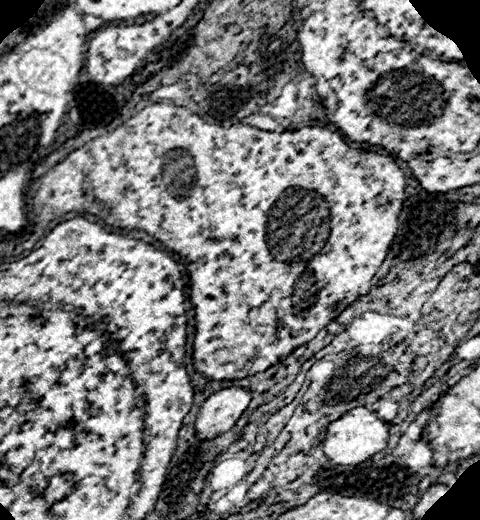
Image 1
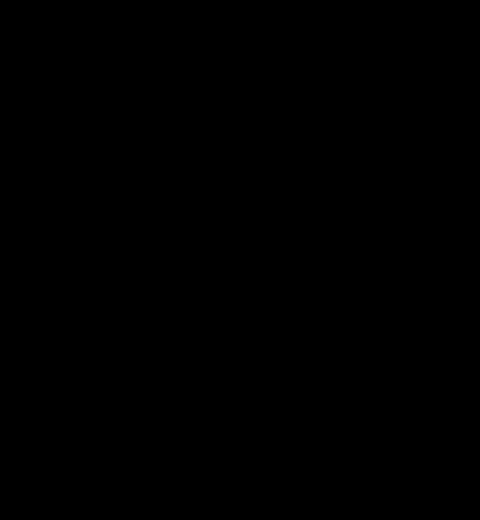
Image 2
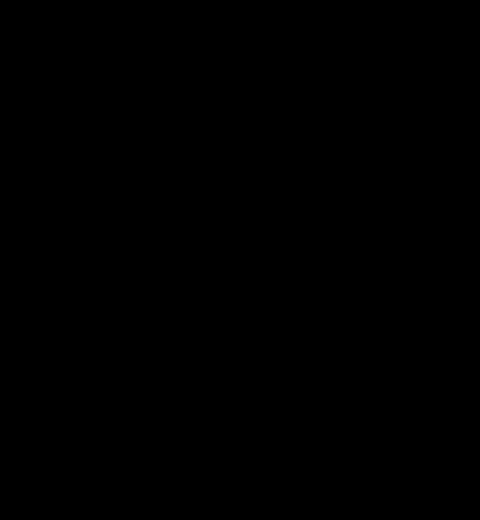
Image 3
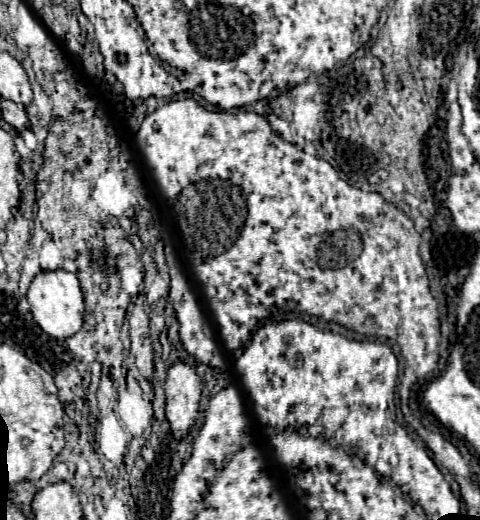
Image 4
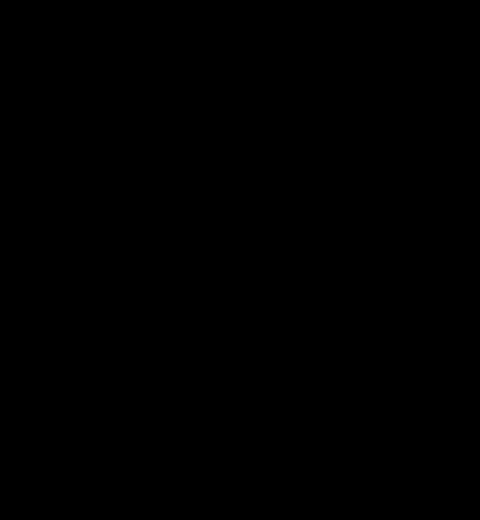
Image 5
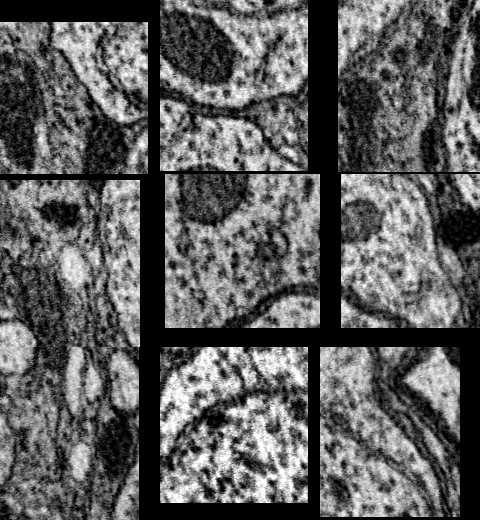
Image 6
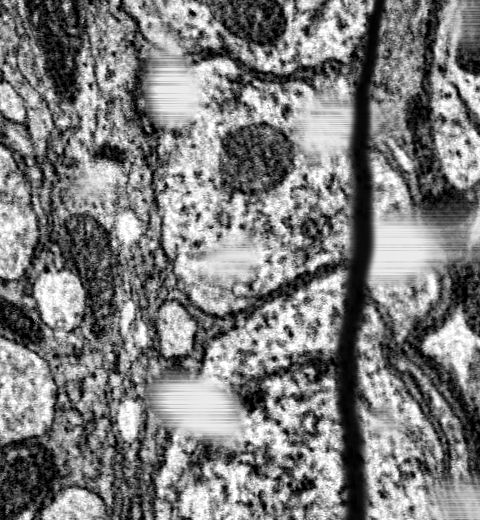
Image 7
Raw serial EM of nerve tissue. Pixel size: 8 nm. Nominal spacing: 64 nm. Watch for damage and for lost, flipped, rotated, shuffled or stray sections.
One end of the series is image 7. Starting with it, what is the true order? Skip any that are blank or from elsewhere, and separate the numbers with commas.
7, 6, 1, 4

